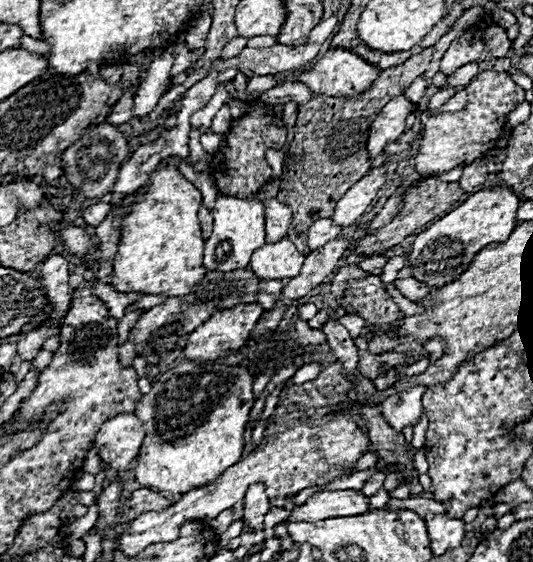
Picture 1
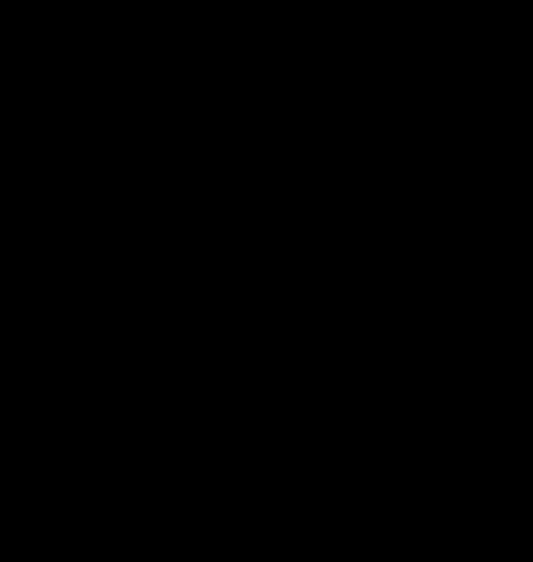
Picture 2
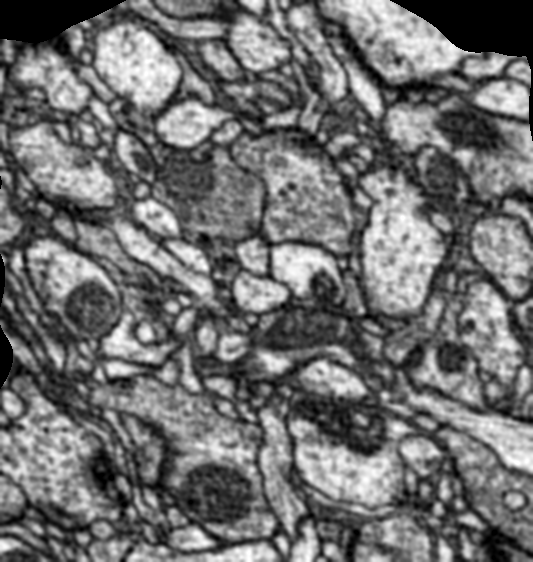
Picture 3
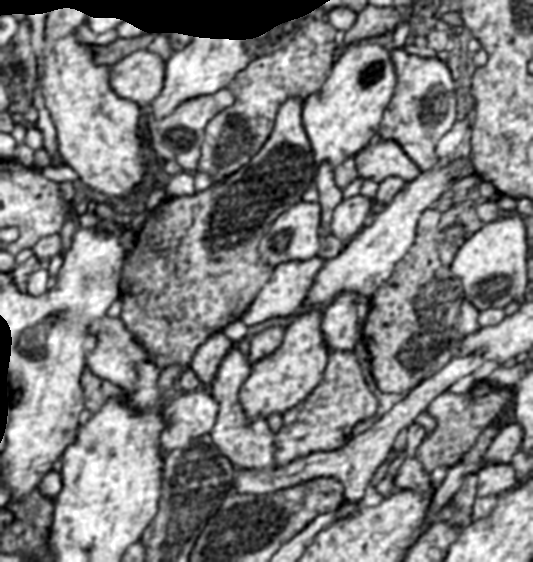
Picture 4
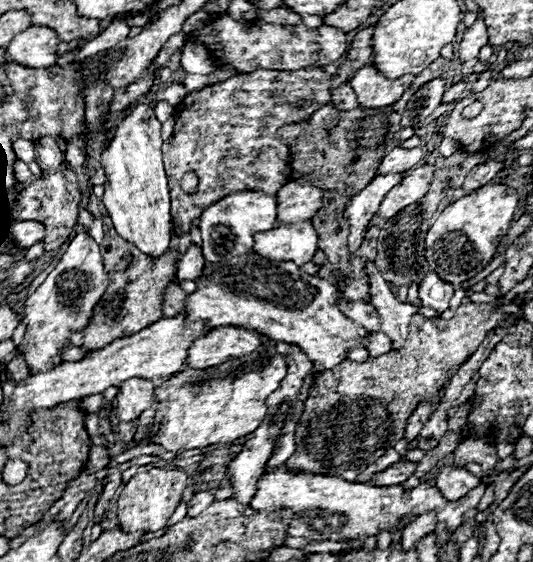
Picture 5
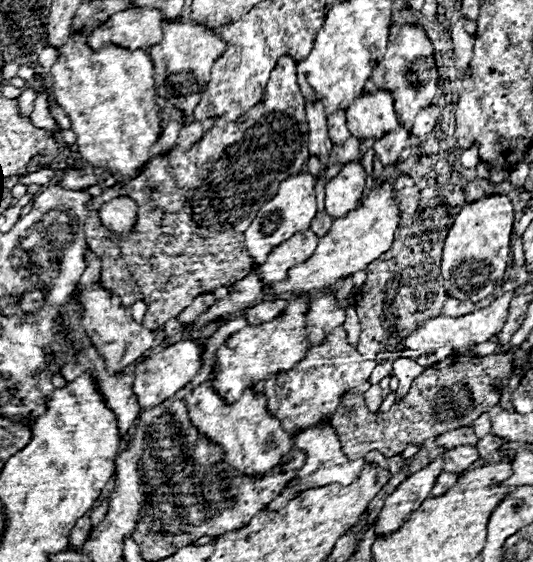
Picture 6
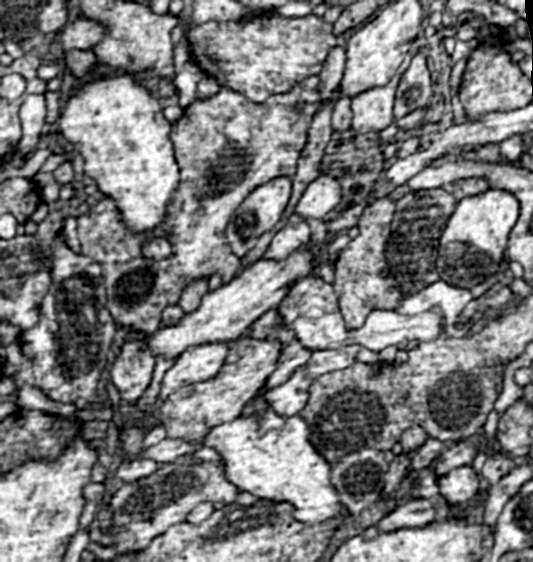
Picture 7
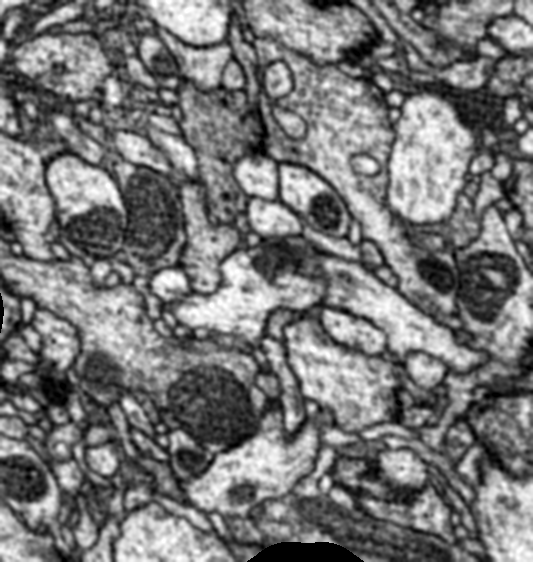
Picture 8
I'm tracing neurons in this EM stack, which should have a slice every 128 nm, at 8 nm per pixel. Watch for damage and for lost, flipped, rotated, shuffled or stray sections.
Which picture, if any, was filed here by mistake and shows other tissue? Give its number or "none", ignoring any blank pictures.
none

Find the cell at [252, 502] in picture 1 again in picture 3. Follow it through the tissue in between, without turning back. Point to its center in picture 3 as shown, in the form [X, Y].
[274, 458]

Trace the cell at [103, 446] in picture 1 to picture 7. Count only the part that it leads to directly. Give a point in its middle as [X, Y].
[131, 373]

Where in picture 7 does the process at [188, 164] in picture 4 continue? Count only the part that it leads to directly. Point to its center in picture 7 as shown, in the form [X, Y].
[134, 39]

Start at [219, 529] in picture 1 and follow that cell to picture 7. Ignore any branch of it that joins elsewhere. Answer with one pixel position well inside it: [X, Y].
[200, 514]

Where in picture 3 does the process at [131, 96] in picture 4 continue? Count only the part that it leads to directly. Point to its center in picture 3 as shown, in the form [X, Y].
[506, 98]

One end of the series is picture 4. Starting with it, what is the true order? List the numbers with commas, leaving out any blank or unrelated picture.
4, 6, 7, 8, 5, 3, 1

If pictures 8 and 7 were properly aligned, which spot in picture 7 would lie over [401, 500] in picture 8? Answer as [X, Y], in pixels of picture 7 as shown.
[145, 512]

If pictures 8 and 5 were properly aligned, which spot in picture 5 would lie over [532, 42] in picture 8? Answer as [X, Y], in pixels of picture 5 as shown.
[28, 52]

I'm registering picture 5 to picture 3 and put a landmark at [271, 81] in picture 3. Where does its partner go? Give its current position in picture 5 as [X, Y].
[275, 27]

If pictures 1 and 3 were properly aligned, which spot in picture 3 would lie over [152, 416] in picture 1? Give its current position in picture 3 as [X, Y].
[392, 443]

